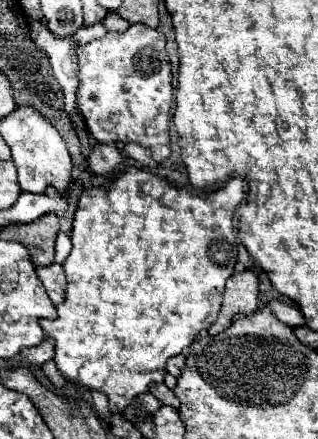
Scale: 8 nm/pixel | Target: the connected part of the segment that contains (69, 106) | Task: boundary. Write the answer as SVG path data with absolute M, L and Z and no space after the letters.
M30 22L30 38L34 44L46 52L54 76L58 78L58 84L64 90L64 104L66 110L72 118L72 124L76 130L82 130L82 118L78 114L78 104L76 104L76 88L78 88L78 68L76 68L76 58L74 58L74 46L78 42L68 40L68 38L58 38L52 34L44 24L40 22Z

